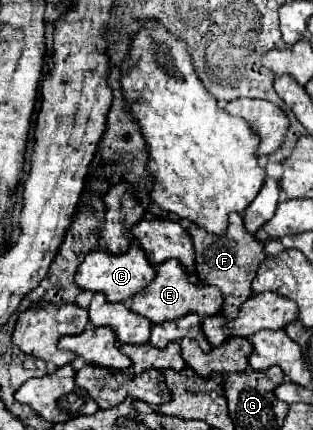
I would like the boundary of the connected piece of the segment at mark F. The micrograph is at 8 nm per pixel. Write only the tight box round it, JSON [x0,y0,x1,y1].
[189,213,267,319]

